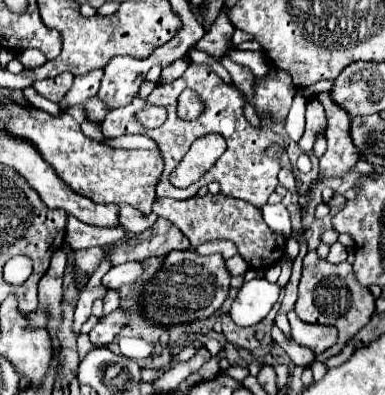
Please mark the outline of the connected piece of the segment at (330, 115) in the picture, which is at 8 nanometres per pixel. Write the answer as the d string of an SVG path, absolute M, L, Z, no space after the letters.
M329 92L315 94L315 98L325 106L327 150L319 158L319 176L317 176L317 180L307 188L307 192L303 196L299 196L301 210L307 208L307 204L311 200L311 190L315 188L315 184L319 184L319 182L323 182L327 178L345 176L359 160L357 154L355 154L355 146L353 146L353 142L349 138L349 124L351 124L349 114L329 98Z

